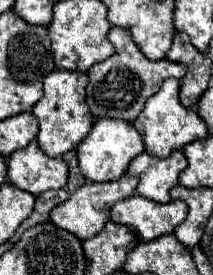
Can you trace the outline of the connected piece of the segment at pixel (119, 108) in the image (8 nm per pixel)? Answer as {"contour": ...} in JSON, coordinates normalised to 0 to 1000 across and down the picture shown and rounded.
{"contour":[[[531,95],[512,116],[512,145],[540,167],[540,196],[502,218],[427,240],[418,305],[408,305],[408,378],[446,429],[568,429],[624,444],[643,415],[671,400],[700,349],[746,335],[765,291],[784,284],[859,284],[869,233],[765,218],[700,218],[624,153],[615,124],[559,95]]]}

